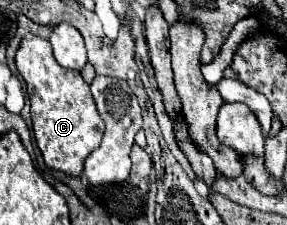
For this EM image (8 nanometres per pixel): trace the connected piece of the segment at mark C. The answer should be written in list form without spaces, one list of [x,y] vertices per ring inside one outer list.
[[[26,35],[22,39],[16,51],[16,67],[26,81],[32,105],[32,129],[44,163],[66,175],[80,175],[86,157],[98,149],[104,137],[104,121],[96,111],[88,83],[82,79],[80,71],[60,67],[52,55],[50,43],[36,35]]]

